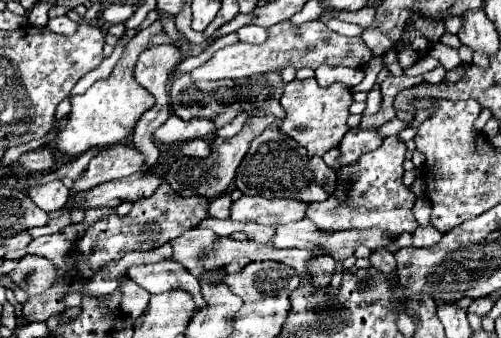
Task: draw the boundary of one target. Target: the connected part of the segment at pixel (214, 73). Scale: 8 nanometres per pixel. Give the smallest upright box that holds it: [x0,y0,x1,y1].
[189,21,371,81]

